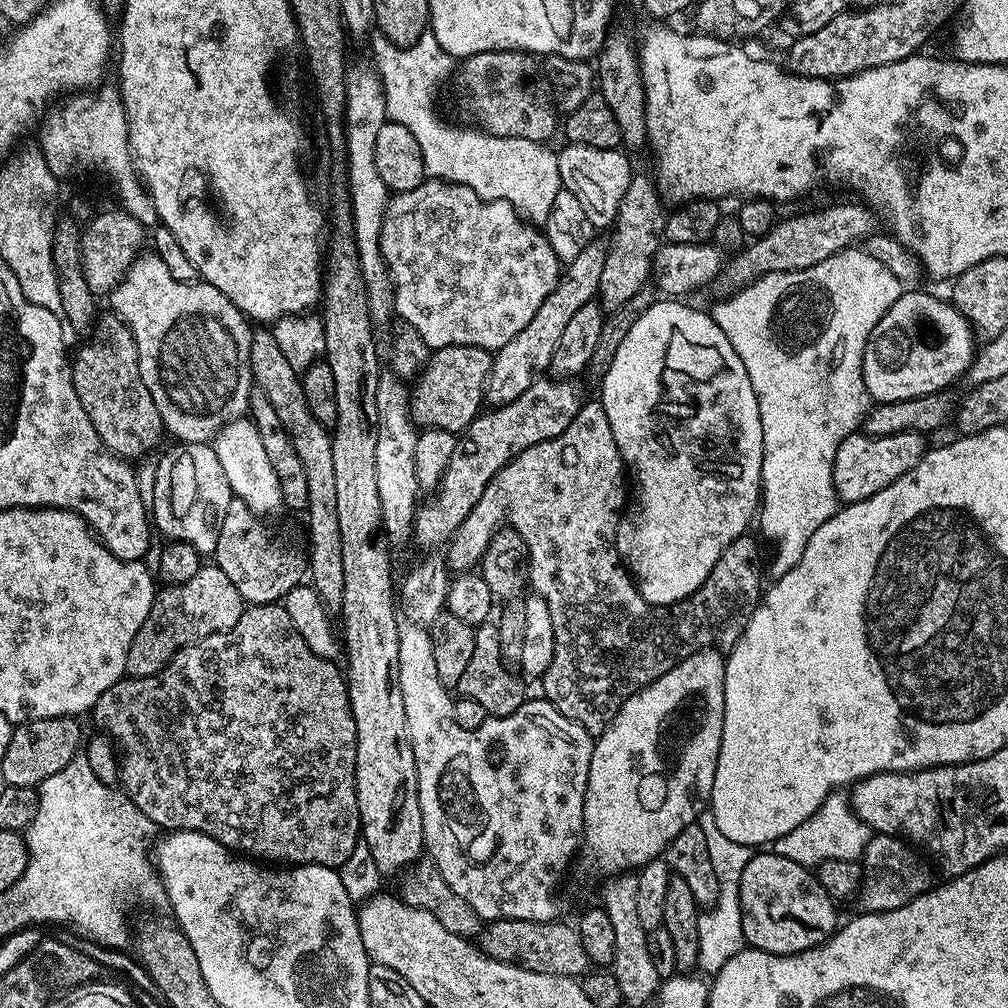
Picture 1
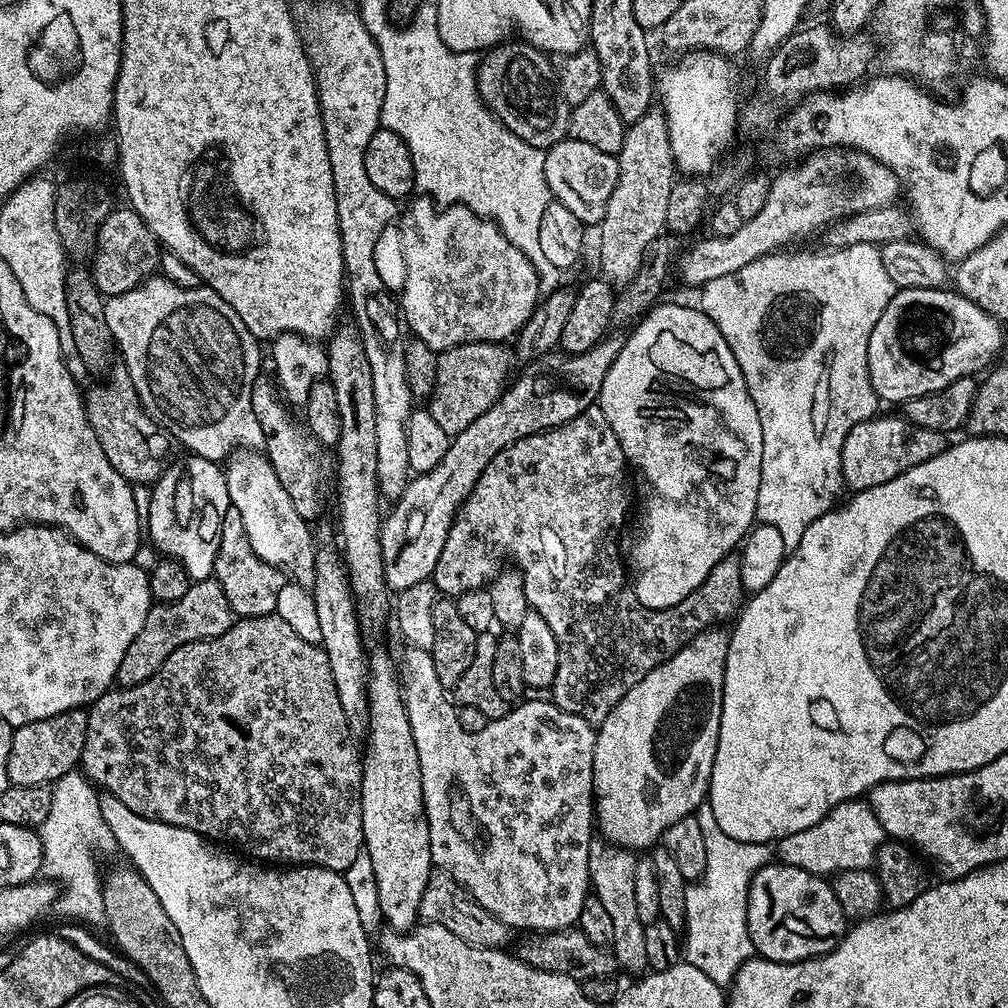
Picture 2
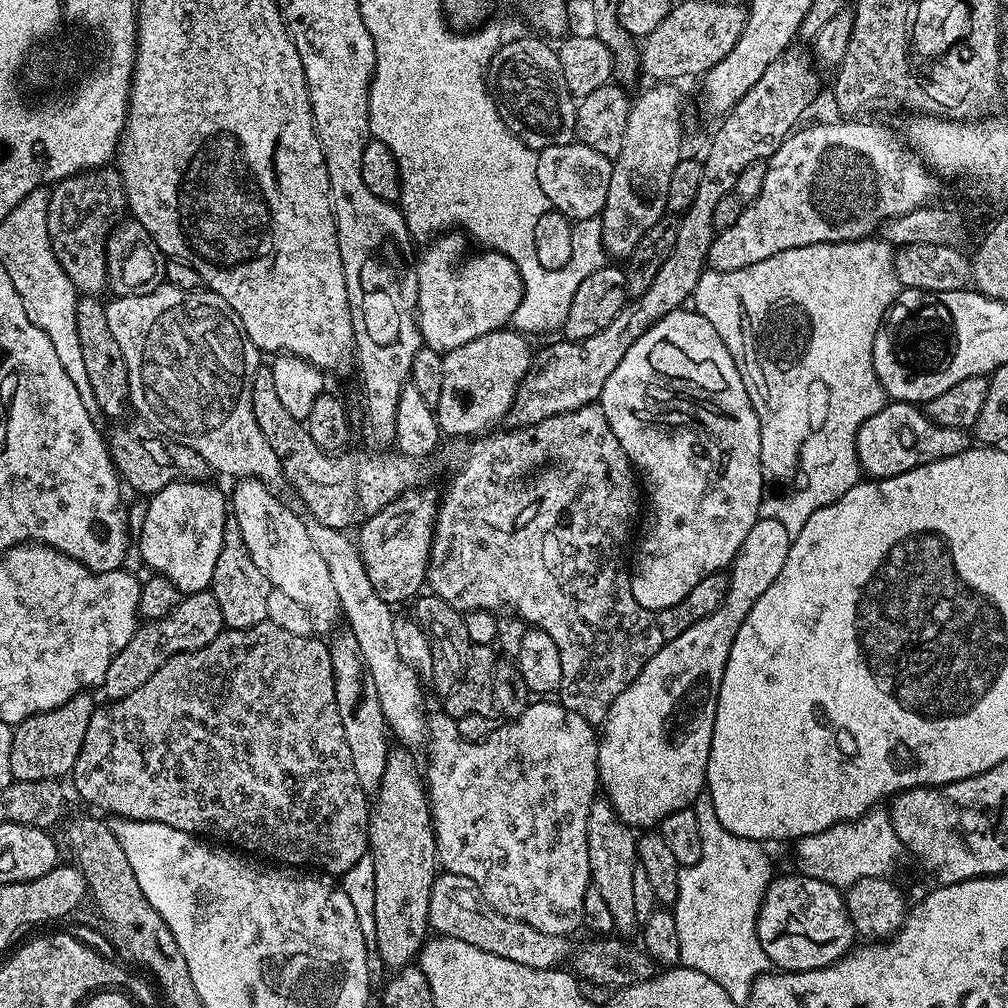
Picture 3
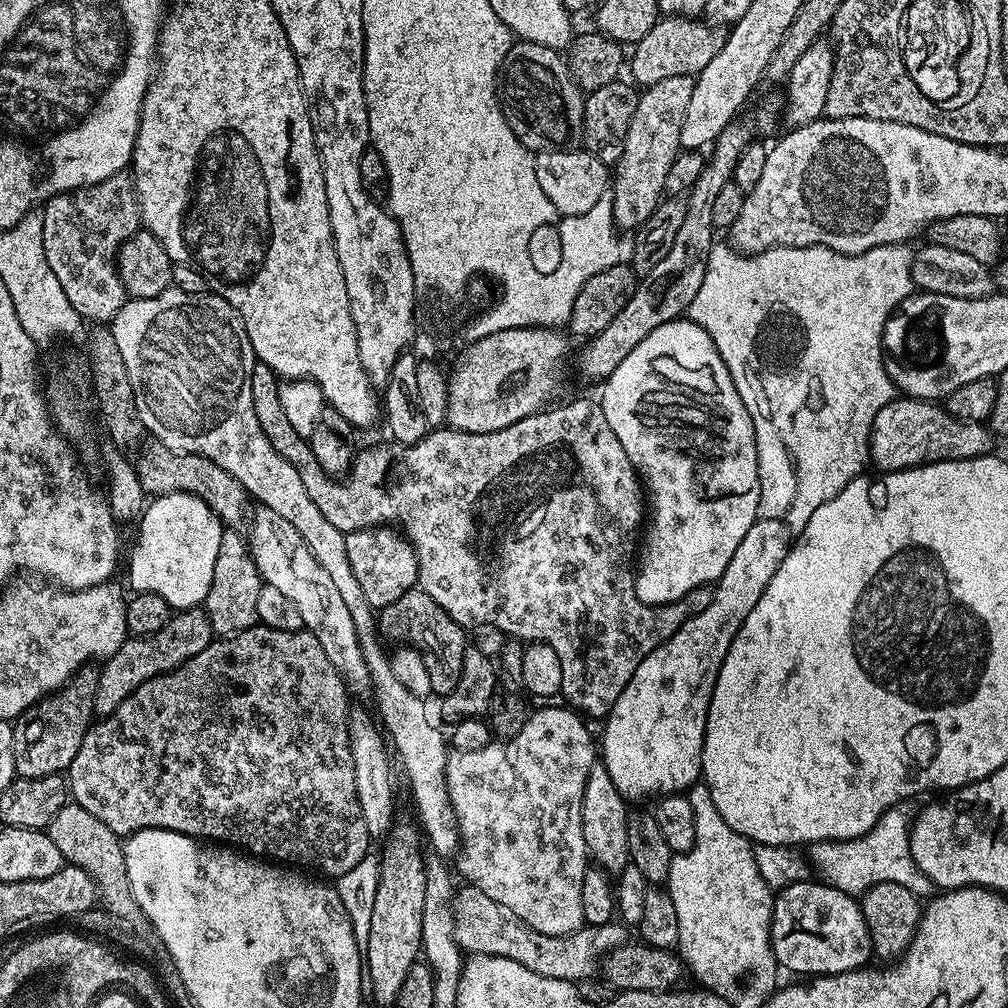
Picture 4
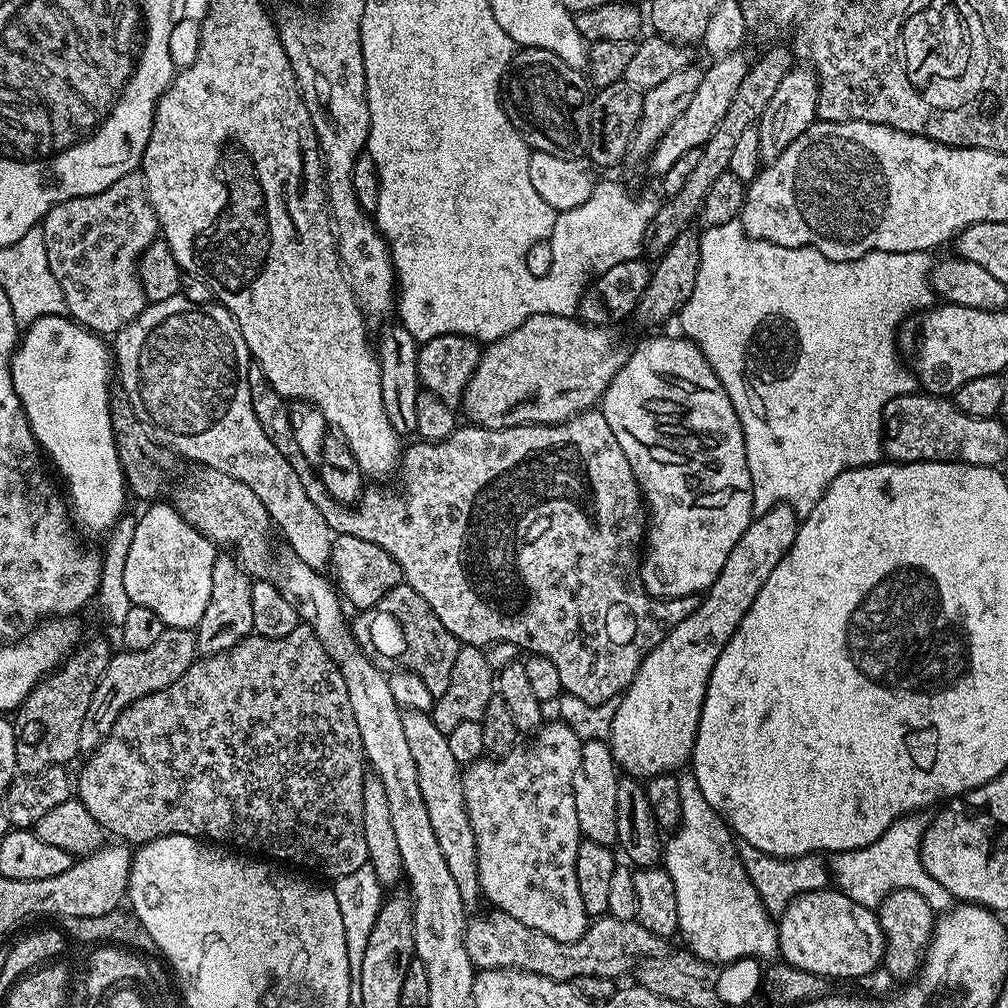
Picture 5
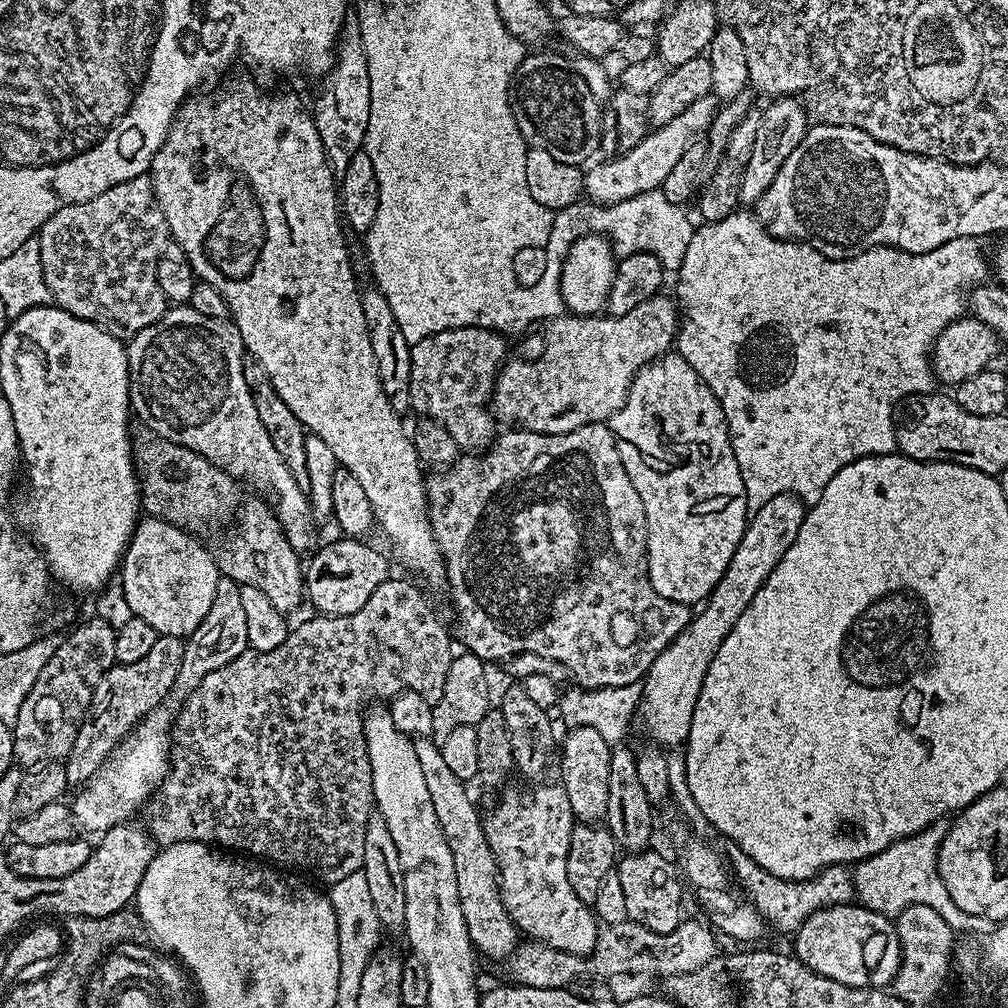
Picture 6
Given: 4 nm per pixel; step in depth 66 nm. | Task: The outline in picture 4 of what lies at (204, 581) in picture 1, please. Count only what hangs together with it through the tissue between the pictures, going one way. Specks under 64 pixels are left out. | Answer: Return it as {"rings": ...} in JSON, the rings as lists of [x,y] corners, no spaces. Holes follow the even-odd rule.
{"rings":[[[190,608],[180,610],[173,615],[162,630],[153,636],[141,636],[139,638],[129,638],[119,650],[108,660],[103,661],[98,678],[98,690],[94,698],[96,716],[103,718],[109,716],[142,682],[153,680],[155,676],[162,676],[165,672],[174,671],[179,664],[184,664],[194,654],[206,650],[206,646],[211,644],[214,633],[208,621],[207,611],[200,608]]]}

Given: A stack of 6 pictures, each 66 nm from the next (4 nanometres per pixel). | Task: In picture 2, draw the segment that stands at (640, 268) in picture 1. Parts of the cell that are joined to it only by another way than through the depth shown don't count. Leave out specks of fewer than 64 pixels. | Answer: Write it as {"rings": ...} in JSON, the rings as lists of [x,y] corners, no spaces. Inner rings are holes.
{"rings":[[[650,110],[638,122],[634,122],[624,133],[622,150],[618,153],[620,173],[614,186],[614,194],[610,194],[610,202],[606,206],[604,219],[598,225],[600,231],[600,268],[603,279],[613,286],[623,286],[632,281],[638,274],[638,266],[642,266],[642,258],[650,246],[650,242],[661,239],[665,231],[666,205],[670,202],[670,190],[674,183],[674,165],[668,127],[664,121],[663,111]]]}

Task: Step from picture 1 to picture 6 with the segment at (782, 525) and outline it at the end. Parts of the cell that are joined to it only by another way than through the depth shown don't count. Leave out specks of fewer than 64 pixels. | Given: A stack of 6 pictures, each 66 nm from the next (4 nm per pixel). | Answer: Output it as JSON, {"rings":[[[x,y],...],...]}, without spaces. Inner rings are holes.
{"rings":[[[734,210],[726,218],[713,224],[701,223],[693,231],[678,271],[678,304],[682,309],[682,319],[678,324],[674,348],[680,356],[686,358],[686,362],[690,362],[692,369],[700,375],[702,382],[715,394],[722,406],[738,470],[742,474],[744,494],[748,497],[749,513],[757,512],[759,508],[766,506],[766,502],[770,502],[770,498],[787,492],[791,496],[800,497],[805,505],[816,504],[822,490],[826,490],[826,482],[830,482],[834,474],[842,470],[842,466],[867,456],[891,456],[897,451],[894,423],[897,404],[907,396],[930,392],[937,387],[938,381],[931,355],[938,334],[942,334],[942,330],[946,330],[948,324],[953,324],[965,315],[964,287],[967,286],[968,280],[970,285],[977,286],[983,285],[989,279],[987,276],[990,276],[990,260],[987,255],[984,257],[980,244],[979,239],[963,236],[926,254],[910,254],[897,248],[871,248],[845,260],[831,260],[830,257],[823,256],[821,252],[811,248],[809,244],[798,240],[780,240],[770,235],[764,225],[748,210]]]}

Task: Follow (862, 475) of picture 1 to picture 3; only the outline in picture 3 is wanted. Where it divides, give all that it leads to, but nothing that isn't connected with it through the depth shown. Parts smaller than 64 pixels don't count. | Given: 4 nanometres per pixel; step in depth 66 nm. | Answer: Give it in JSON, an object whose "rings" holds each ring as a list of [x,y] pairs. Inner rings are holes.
{"rings":[[[888,402],[878,414],[870,414],[866,422],[856,435],[856,453],[860,463],[860,471],[865,477],[874,480],[885,480],[891,476],[897,476],[903,472],[914,470],[918,466],[926,466],[930,462],[938,462],[947,456],[962,454],[970,447],[969,433],[963,428],[947,428],[938,426],[933,420],[924,413],[923,407],[915,404],[905,404],[903,402]]]}

